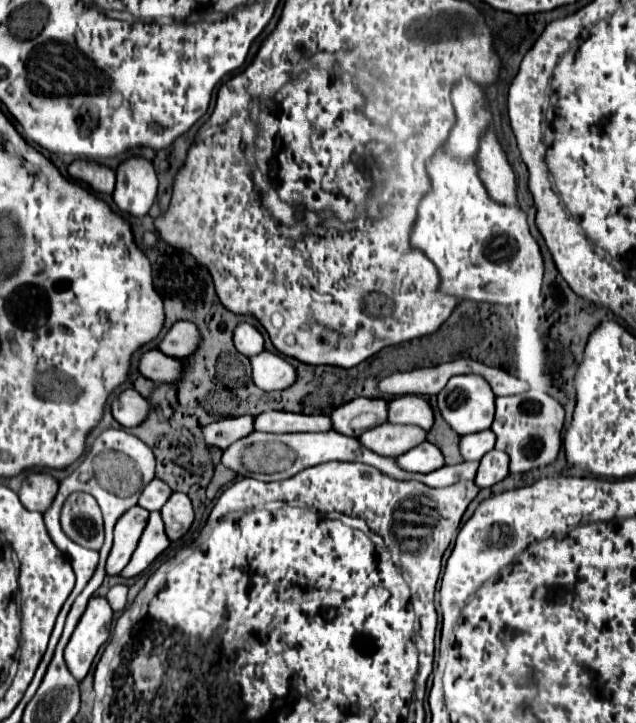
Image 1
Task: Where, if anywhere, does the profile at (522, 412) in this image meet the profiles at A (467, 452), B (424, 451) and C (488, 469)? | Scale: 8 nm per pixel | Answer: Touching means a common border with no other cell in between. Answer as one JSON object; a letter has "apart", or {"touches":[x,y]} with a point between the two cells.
{"A":{"touches":[495,437]},"B":"apart","C":{"touches":[507,456]}}

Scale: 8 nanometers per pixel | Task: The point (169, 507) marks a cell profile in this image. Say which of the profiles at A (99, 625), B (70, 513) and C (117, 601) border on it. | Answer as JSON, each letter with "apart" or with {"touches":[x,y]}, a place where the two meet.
{"A":"apart","B":"apart","C":"apart"}

